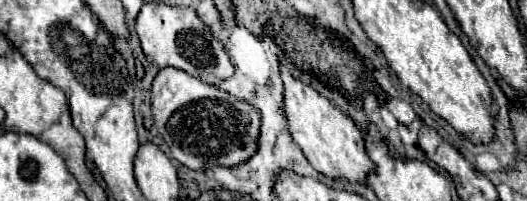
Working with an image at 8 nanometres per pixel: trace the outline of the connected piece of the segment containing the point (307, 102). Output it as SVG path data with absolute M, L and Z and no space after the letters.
M281 62L281 80L283 80L283 112L287 118L287 128L295 140L295 144L301 148L309 164L329 176L329 178L349 178L355 182L365 182L367 172L373 170L373 164L365 152L365 144L361 138L361 130L357 124L345 116L339 108L335 108L325 96L321 96L311 84L305 84L291 76L287 66Z

